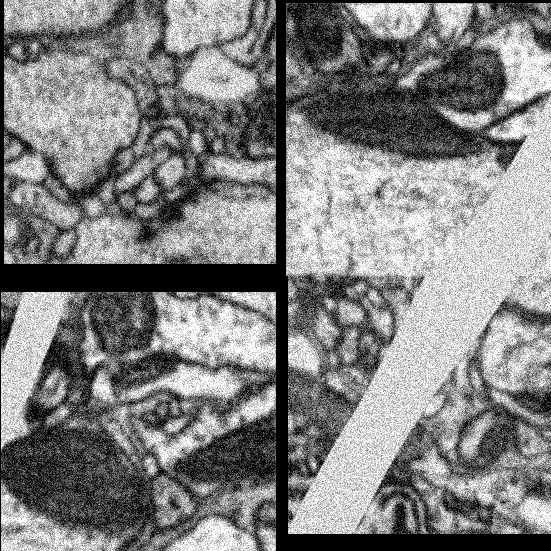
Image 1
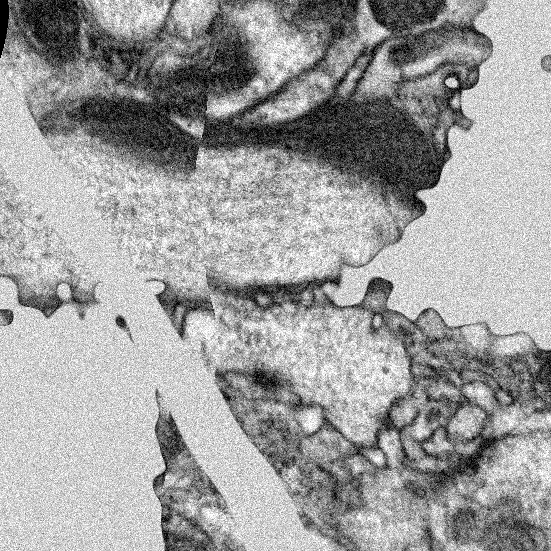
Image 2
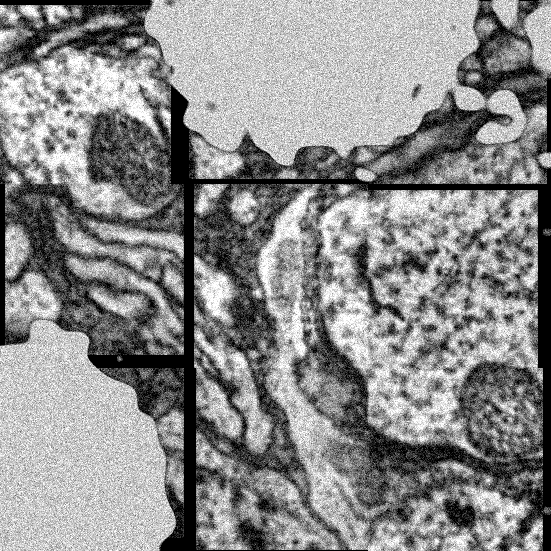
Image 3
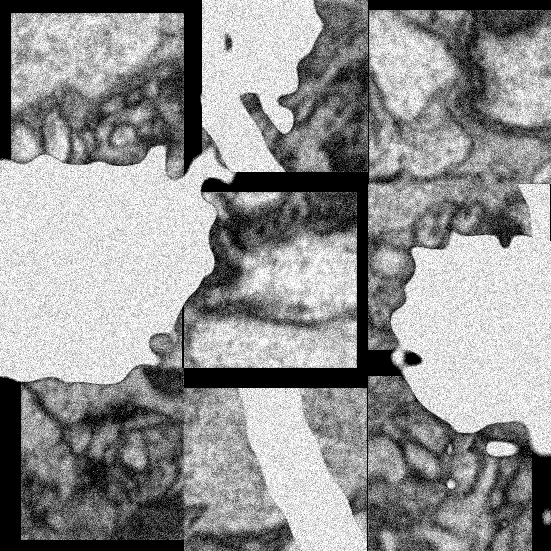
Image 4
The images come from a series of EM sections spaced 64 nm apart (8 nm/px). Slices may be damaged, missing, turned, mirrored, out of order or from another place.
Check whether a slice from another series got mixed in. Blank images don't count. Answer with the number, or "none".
3

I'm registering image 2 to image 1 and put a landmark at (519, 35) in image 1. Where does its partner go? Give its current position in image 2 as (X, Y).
(260, 23)

